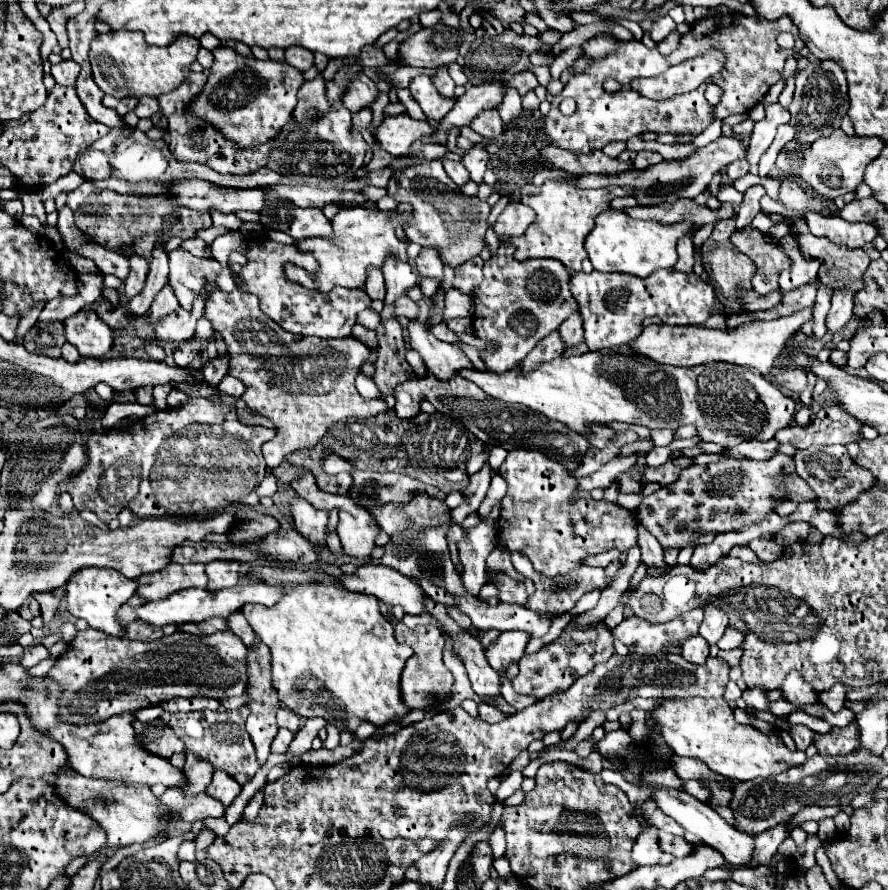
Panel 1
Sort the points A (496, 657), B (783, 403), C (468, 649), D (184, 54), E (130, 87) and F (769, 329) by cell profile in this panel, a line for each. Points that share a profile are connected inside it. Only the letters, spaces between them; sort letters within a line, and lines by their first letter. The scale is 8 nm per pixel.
A
B
C
D E
F

